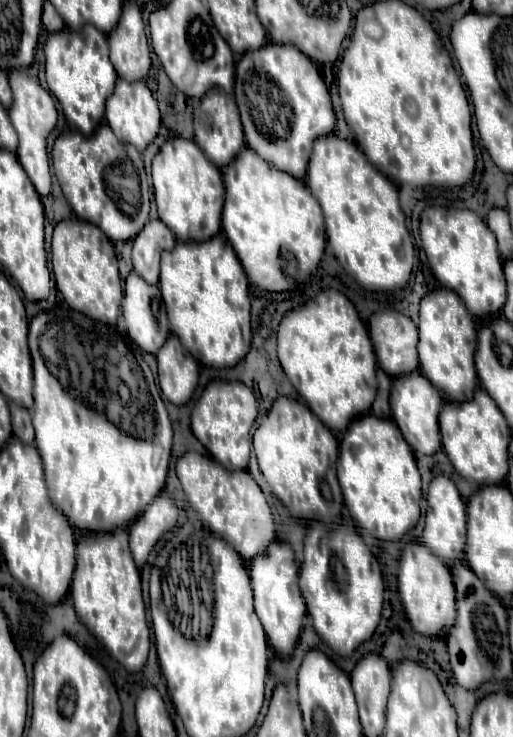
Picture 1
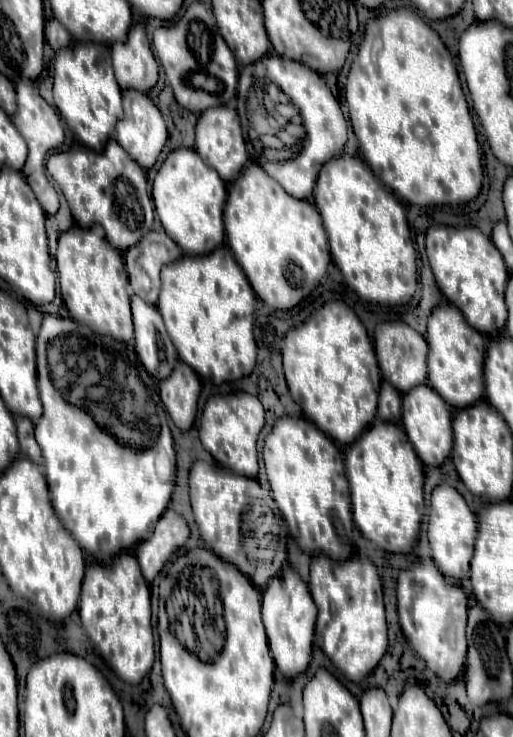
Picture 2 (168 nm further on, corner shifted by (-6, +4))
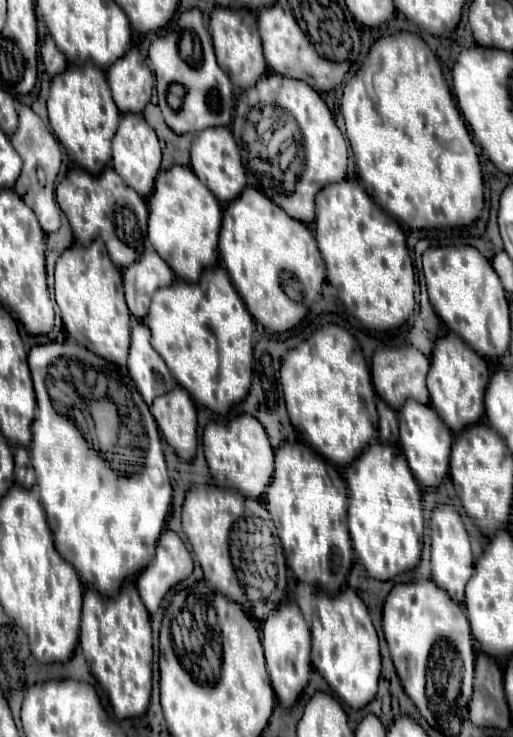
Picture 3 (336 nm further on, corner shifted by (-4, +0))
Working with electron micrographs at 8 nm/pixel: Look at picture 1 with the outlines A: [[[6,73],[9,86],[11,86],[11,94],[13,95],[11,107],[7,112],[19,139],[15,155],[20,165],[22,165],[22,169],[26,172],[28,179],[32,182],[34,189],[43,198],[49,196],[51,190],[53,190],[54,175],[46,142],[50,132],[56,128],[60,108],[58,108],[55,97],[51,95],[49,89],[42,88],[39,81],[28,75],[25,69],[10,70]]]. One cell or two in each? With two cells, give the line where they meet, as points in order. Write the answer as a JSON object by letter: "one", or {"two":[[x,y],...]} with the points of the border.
{"A":"one"}

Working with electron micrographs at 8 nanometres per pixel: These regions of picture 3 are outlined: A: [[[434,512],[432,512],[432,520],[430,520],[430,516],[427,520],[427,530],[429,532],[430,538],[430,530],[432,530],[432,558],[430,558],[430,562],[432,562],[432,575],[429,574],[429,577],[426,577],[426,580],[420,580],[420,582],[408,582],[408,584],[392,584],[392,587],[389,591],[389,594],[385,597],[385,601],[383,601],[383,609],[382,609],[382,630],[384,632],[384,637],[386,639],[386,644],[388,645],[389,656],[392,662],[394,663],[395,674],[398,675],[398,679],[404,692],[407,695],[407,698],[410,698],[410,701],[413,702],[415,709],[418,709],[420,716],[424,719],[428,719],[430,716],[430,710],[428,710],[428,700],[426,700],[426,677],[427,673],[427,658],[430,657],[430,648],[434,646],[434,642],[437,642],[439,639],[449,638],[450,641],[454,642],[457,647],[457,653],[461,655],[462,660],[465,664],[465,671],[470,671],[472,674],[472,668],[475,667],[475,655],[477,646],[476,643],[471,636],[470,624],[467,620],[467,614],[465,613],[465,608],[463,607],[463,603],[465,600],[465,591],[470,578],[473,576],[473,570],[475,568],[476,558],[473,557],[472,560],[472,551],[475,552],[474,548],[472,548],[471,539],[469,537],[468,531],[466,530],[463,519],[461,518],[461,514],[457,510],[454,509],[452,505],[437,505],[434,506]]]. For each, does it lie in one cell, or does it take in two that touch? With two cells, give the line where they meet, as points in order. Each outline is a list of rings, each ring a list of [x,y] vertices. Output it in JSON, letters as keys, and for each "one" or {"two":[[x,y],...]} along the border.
{"A":{"two":[[429,576],[455,601],[462,605]]}}

